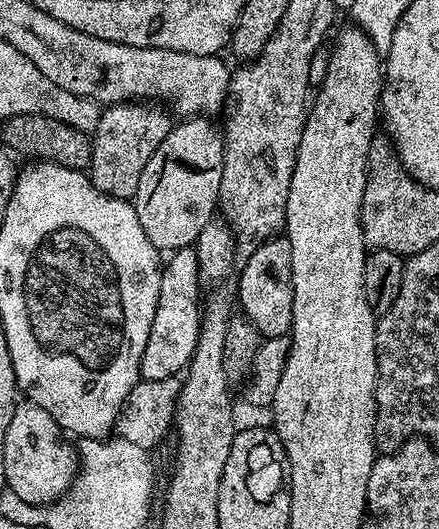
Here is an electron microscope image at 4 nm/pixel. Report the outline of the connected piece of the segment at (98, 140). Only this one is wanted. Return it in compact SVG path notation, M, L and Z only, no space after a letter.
M127 101L107 106L99 114L98 124L90 140L92 157L88 168L96 189L117 199L133 200L140 185L140 173L144 173L144 165L152 153L156 153L160 141L168 137L172 126L171 116L166 116L158 107L161 106L146 101Z

